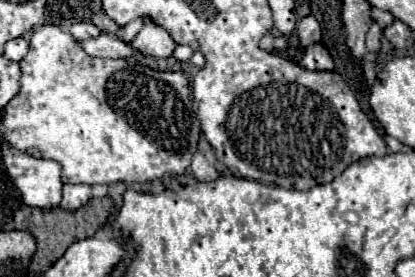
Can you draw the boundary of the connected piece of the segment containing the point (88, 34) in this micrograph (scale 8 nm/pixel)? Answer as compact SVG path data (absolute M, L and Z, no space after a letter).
M77 22L69 28L69 32L77 38L77 40L85 40L85 38L93 38L93 36L99 36L101 30L95 26L95 24L89 24L89 22Z

